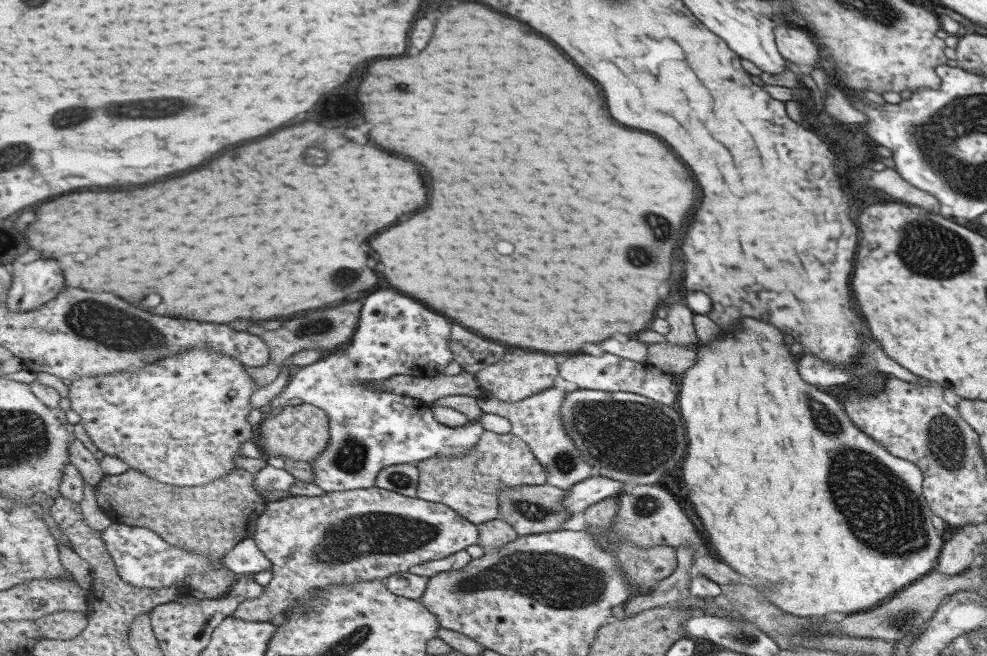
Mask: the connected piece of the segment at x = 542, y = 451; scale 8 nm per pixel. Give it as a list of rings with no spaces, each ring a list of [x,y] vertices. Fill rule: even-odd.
[[[552,386],[517,402],[500,401],[494,396],[481,394],[476,397],[476,403],[482,412],[505,417],[510,422],[510,433],[526,442],[534,457],[546,469],[546,484],[567,492],[574,485],[589,478],[591,468],[561,426],[560,406],[564,396],[565,392]]]

